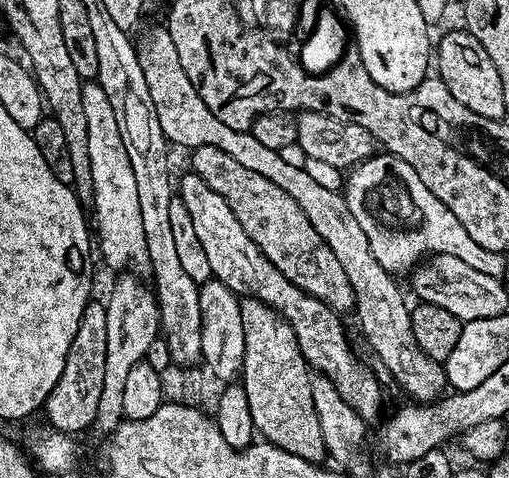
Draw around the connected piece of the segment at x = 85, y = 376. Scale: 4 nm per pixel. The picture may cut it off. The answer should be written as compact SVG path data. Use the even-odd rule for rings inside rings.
M90 300L87 308L83 308L83 320L79 320L79 329L75 331L75 340L71 340L71 348L67 352L67 360L63 364L63 376L51 388L43 407L43 414L49 417L48 425L62 432L73 430L89 430L95 420L95 412L99 412L99 395L103 393L103 364L107 361L107 308L105 302Z

